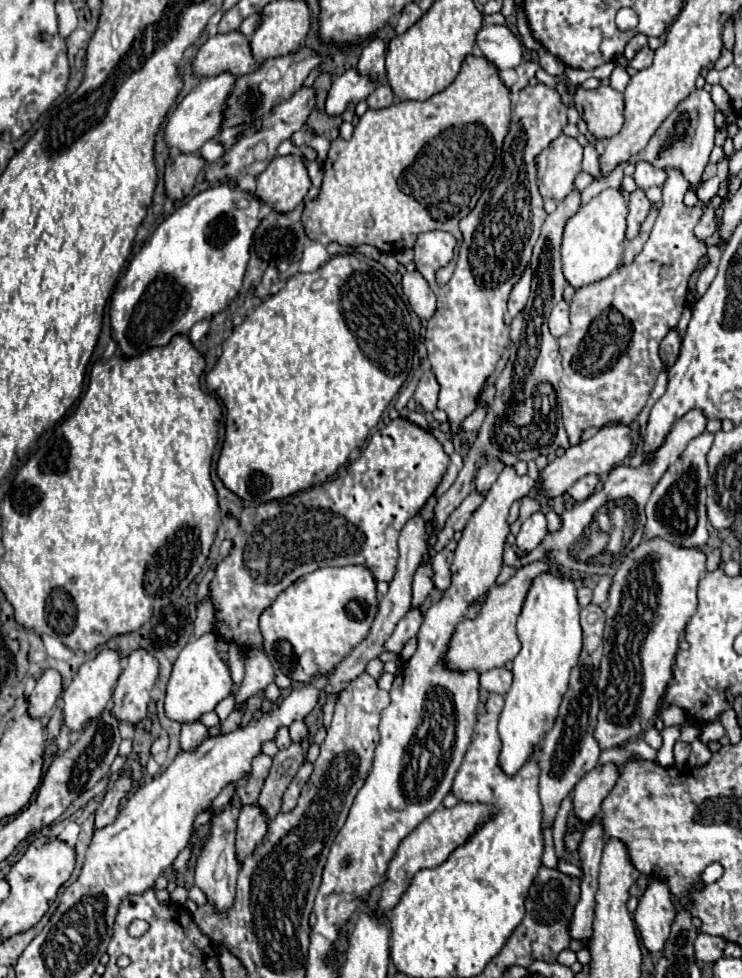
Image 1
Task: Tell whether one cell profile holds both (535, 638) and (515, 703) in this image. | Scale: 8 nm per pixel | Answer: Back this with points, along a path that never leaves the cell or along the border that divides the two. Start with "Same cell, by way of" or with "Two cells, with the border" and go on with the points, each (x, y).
Same cell, by way of (529, 682)

